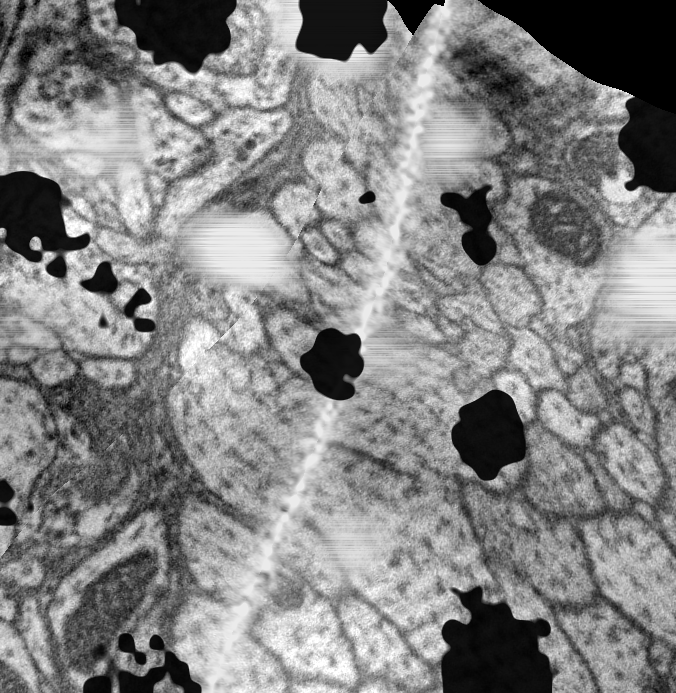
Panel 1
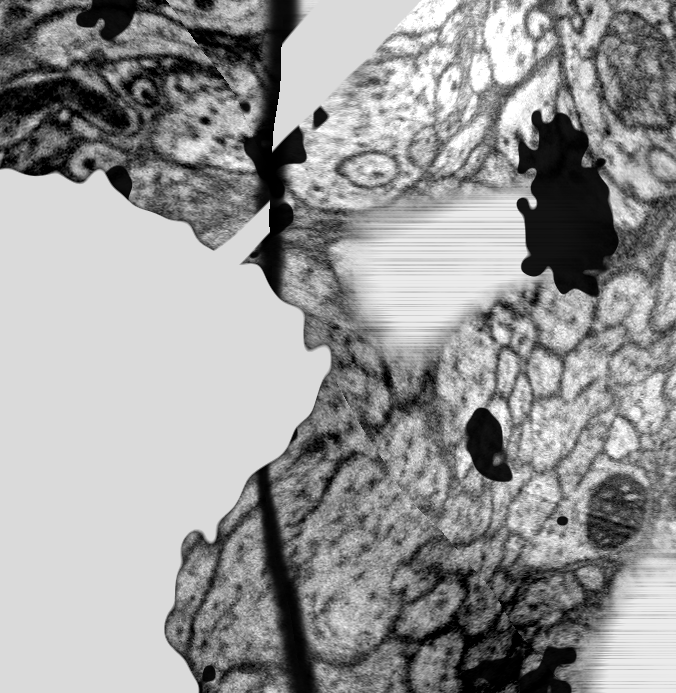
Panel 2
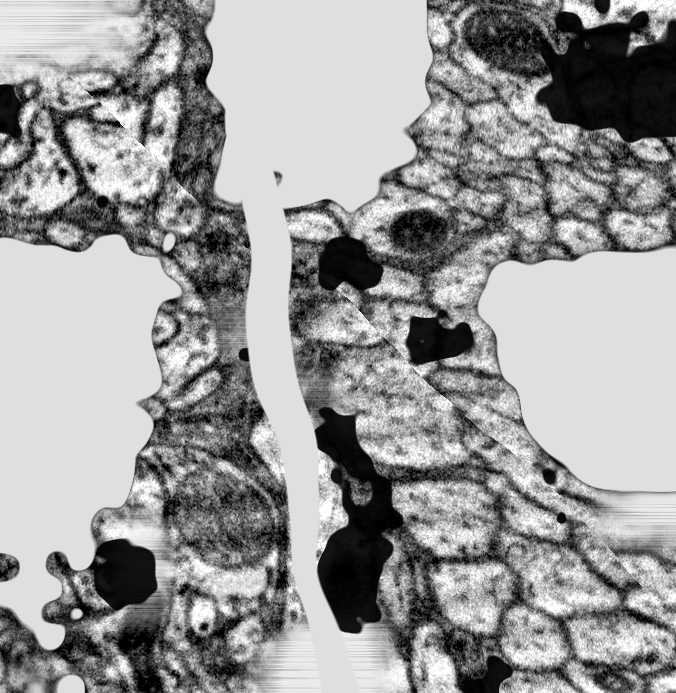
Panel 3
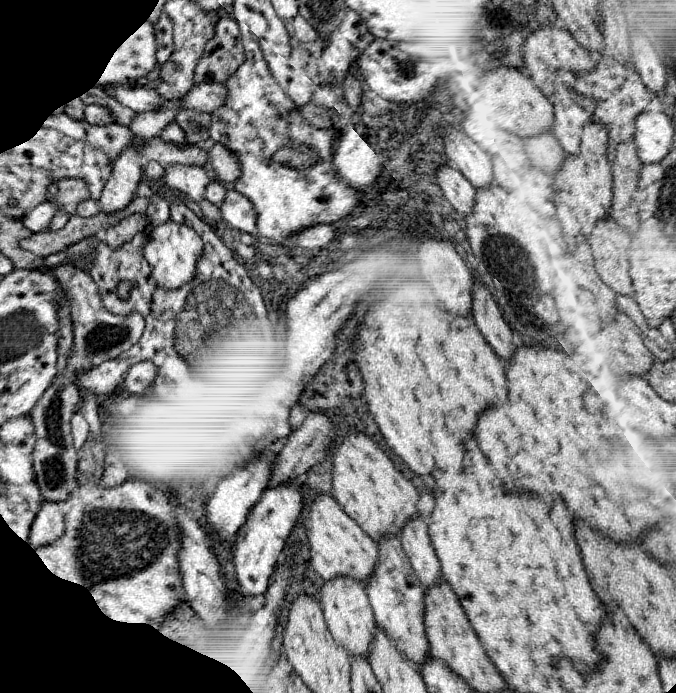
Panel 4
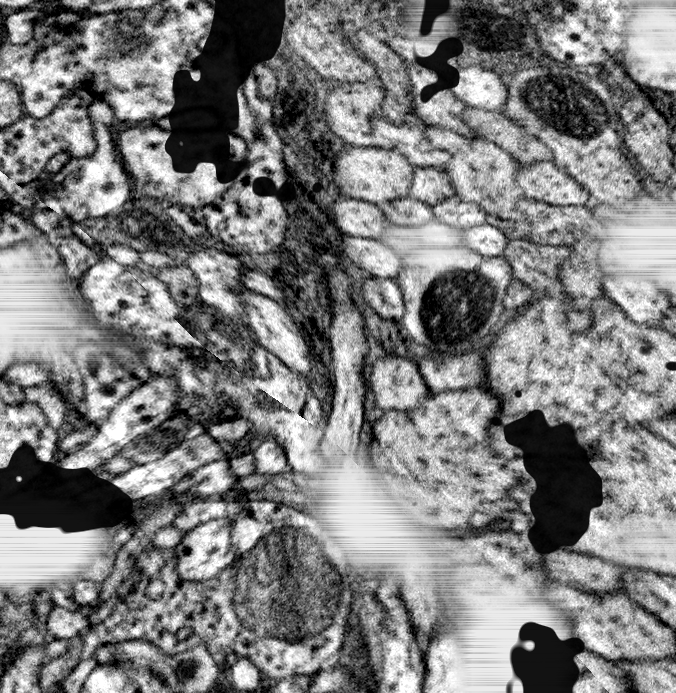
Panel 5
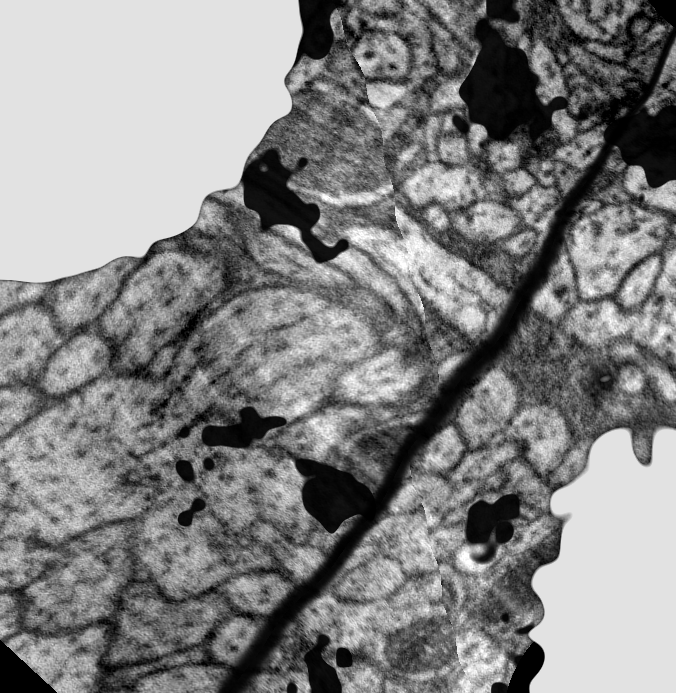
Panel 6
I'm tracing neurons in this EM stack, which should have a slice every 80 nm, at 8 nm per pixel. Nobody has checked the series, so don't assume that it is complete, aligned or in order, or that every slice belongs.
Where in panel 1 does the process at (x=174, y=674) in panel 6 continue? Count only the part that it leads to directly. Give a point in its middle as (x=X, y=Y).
(x=632, y=466)

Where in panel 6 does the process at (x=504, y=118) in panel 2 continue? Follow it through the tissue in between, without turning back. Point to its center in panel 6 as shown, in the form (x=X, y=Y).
(x=604, y=244)

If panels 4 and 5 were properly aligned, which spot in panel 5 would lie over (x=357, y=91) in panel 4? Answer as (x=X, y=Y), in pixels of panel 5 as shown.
(x=237, y=262)

